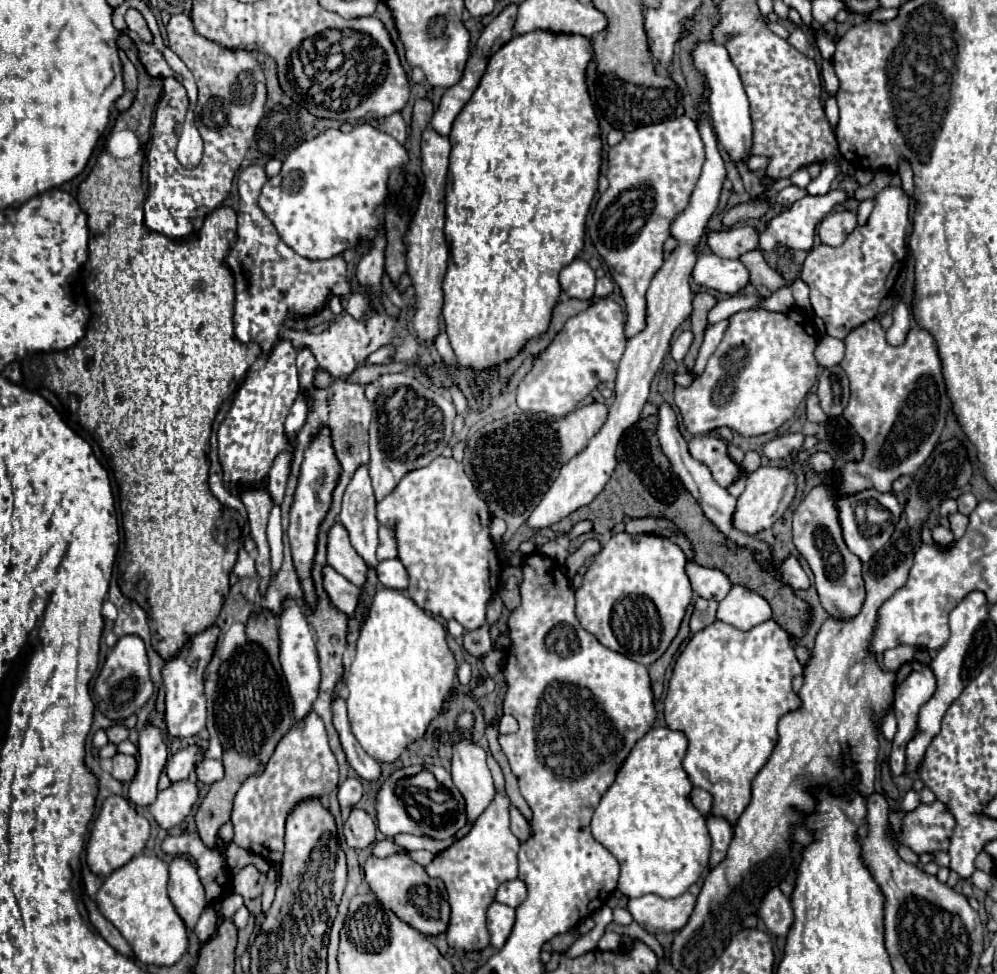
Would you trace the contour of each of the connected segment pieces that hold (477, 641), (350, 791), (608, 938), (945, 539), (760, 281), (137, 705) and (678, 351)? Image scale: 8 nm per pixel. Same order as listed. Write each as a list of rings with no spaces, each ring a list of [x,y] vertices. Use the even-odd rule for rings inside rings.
[[[490,621],[484,623],[480,629],[474,629],[474,631],[468,631],[464,635],[464,647],[470,655],[474,657],[484,657],[490,649],[492,649],[492,641],[490,641]]]
[[[348,777],[338,789],[338,801],[342,807],[354,807],[362,799],[362,783],[360,779]]]
[[[604,933],[602,939],[600,939],[600,943],[598,943],[598,949],[600,951],[616,951],[620,947],[620,941],[622,941],[620,935],[616,935],[616,933]]]
[[[938,525],[938,527],[934,527],[932,529],[932,539],[938,543],[938,545],[948,545],[954,537],[952,537],[952,531],[948,529],[948,527],[942,527],[942,525]]]
[[[748,251],[740,257],[740,261],[744,263],[744,267],[750,273],[750,283],[758,289],[760,295],[770,297],[778,287],[784,287],[786,281],[782,275],[774,273],[774,269],[770,269],[770,265],[764,261],[760,251]]]
[[[124,635],[118,639],[116,647],[110,651],[110,655],[94,683],[94,691],[100,697],[98,709],[114,723],[134,715],[138,709],[142,709],[148,703],[148,699],[154,693],[154,685],[150,679],[146,647],[138,635]]]
[[[682,331],[680,337],[672,343],[672,347],[670,347],[670,355],[672,355],[676,361],[682,361],[684,355],[688,353],[690,345],[692,345],[692,339],[694,339],[692,331]]]

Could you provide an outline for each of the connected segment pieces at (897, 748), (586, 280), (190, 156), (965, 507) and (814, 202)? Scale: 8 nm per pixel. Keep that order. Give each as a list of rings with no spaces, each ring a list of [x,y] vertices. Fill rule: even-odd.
[[[910,661],[910,663],[904,663],[898,673],[896,673],[896,687],[894,687],[894,715],[896,715],[896,721],[898,721],[898,731],[894,735],[894,741],[892,741],[892,751],[890,751],[890,771],[892,775],[902,775],[904,773],[904,749],[906,749],[906,743],[916,735],[916,721],[918,721],[918,711],[920,711],[920,705],[924,705],[932,693],[936,691],[936,679],[930,671],[928,665],[922,665],[918,661]]]
[[[580,257],[566,265],[560,273],[560,287],[566,295],[574,299],[592,299],[594,297],[594,269]]]
[[[184,125],[178,147],[176,147],[176,157],[182,167],[192,169],[200,163],[202,159],[202,137],[194,125]]]
[[[972,493],[960,495],[960,497],[956,499],[956,503],[958,503],[958,511],[964,513],[964,515],[970,515],[970,513],[974,511],[974,507],[978,505],[978,501],[976,501],[976,497],[974,497]]]
[[[834,189],[834,191],[830,191],[828,195],[822,195],[822,197],[810,197],[810,195],[802,197],[792,207],[782,209],[776,217],[772,217],[768,221],[766,231],[760,233],[760,249],[772,251],[778,245],[786,245],[786,247],[792,247],[792,249],[812,249],[816,225],[832,211],[832,207],[836,203],[844,203],[846,199],[848,199],[848,193],[844,189]]]

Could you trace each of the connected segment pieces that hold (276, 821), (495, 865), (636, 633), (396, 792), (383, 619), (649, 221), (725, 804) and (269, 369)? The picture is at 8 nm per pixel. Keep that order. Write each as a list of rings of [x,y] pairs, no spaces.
[[[312,711],[304,721],[292,725],[292,729],[280,739],[266,769],[254,777],[250,775],[236,793],[232,823],[234,843],[254,855],[268,859],[270,865],[280,865],[284,849],[284,821],[288,811],[308,797],[328,797],[338,785],[338,763],[328,747],[328,737],[322,719]]]
[[[496,793],[492,803],[474,821],[470,833],[454,841],[448,849],[440,851],[426,867],[430,877],[442,879],[446,885],[448,903],[452,909],[446,937],[448,945],[458,951],[482,951],[488,947],[490,935],[486,929],[486,909],[494,901],[498,885],[518,877],[516,853],[520,849],[520,841],[510,831],[508,803],[510,799],[506,793]]]
[[[616,533],[588,565],[576,595],[576,617],[604,647],[652,665],[672,643],[692,601],[684,551],[664,535]]]
[[[412,765],[398,769],[390,775],[390,779],[382,785],[378,797],[376,797],[376,819],[378,829],[386,837],[394,837],[398,833],[412,833],[412,835],[426,835],[432,839],[450,839],[456,835],[458,829],[466,825],[466,805],[464,797],[460,797],[460,791],[450,779],[450,773],[444,767],[436,767],[432,773],[438,781],[436,789],[422,789],[412,783],[412,777],[418,775],[424,769],[424,765]]]
[[[380,589],[372,599],[368,619],[360,629],[360,637],[356,643],[356,659],[352,661],[344,677],[344,683],[348,687],[348,719],[352,733],[362,745],[362,749],[380,763],[394,763],[410,743],[414,743],[426,733],[430,721],[438,715],[454,679],[456,661],[446,645],[444,627],[424,609],[420,609],[408,597],[406,591]]]
[[[682,115],[674,121],[638,127],[608,151],[608,189],[600,195],[588,233],[626,301],[626,339],[644,331],[646,289],[664,263],[662,245],[670,237],[670,223],[688,205],[704,163],[704,143],[696,121]]]
[[[722,621],[698,631],[688,641],[686,649],[676,659],[672,679],[666,693],[666,725],[672,731],[682,731],[688,739],[688,753],[682,767],[694,787],[706,789],[714,803],[708,813],[736,825],[742,811],[750,803],[750,783],[772,755],[778,739],[778,721],[786,713],[800,709],[800,697],[792,691],[792,679],[802,675],[802,665],[794,655],[790,635],[776,621],[766,621],[750,631],[740,631]]]
[[[278,341],[272,349],[266,365],[260,371],[250,371],[244,385],[232,399],[232,407],[218,429],[218,455],[224,469],[224,485],[228,489],[238,489],[240,485],[256,485],[268,475],[274,457],[284,451],[292,449],[284,435],[284,419],[298,397],[298,371],[296,371],[296,351],[290,341]]]

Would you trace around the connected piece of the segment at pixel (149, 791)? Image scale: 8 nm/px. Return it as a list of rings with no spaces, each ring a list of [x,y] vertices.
[[[150,725],[142,729],[138,739],[138,757],[138,773],[128,789],[128,799],[138,807],[148,807],[156,799],[156,783],[168,759],[162,731],[158,727]]]

